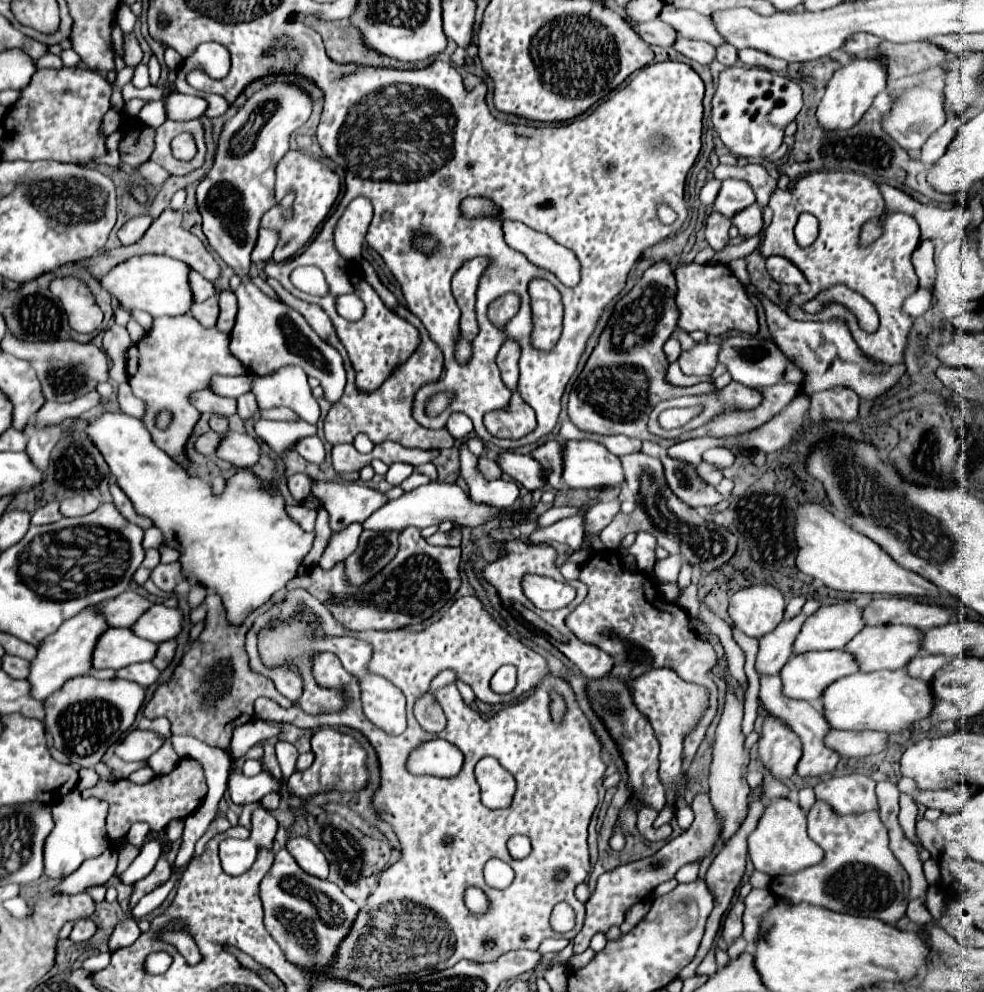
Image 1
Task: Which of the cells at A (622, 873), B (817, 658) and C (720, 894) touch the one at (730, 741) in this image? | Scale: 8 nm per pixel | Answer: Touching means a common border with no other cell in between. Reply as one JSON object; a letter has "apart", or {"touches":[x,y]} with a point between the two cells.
{"A":{"touches":[717,815]},"B":"apart","C":{"touches":[739,826]}}

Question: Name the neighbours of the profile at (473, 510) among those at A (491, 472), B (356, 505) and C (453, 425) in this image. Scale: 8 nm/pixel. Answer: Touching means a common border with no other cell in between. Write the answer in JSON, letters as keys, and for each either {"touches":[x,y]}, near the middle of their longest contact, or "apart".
{"A":"apart","B":{"touches":[375,511]},"C":"apart"}

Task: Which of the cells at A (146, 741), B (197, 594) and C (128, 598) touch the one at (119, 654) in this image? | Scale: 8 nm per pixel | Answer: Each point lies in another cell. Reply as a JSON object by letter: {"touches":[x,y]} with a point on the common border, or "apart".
{"A":"apart","B":"apart","C":{"touches":[121,626]}}

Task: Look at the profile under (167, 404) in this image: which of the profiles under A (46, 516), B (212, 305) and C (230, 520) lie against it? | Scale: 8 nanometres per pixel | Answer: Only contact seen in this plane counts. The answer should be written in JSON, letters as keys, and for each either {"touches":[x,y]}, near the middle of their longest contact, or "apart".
{"A":"apart","B":{"touches":[200,323]},"C":{"touches":[160,447]}}

